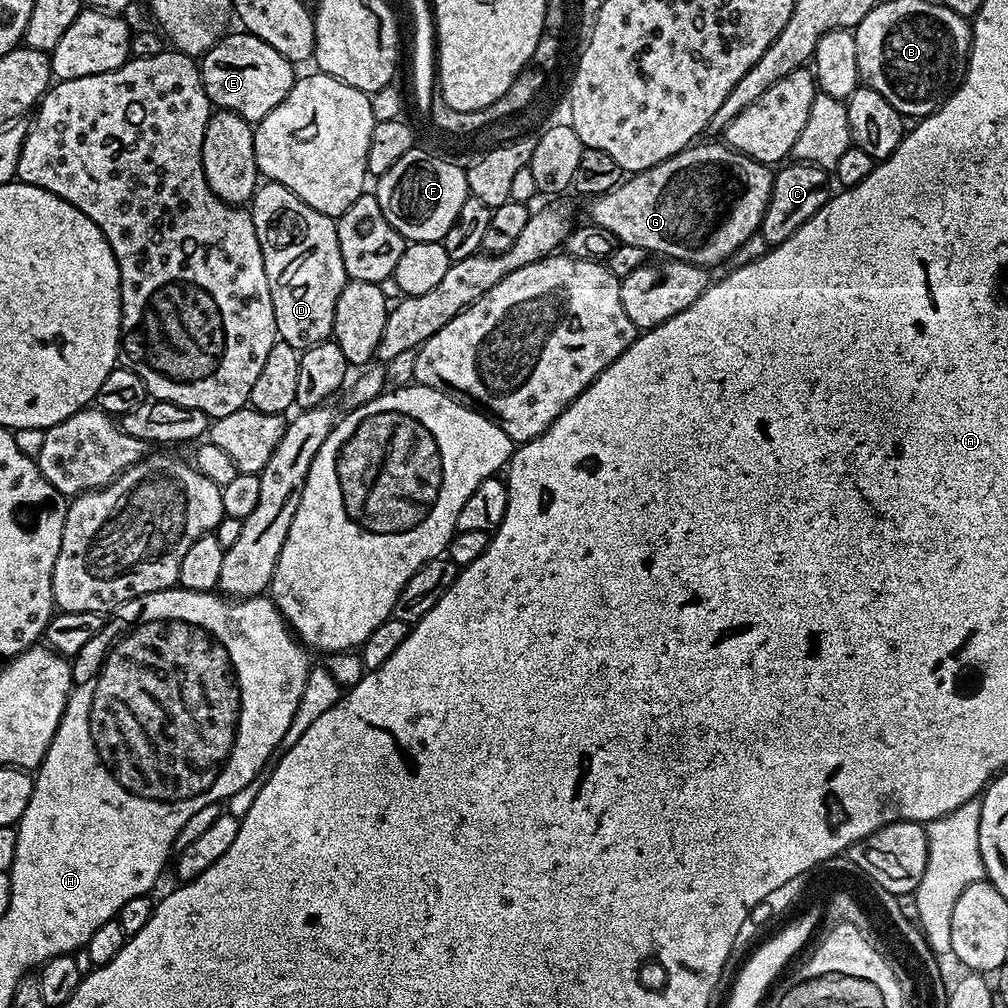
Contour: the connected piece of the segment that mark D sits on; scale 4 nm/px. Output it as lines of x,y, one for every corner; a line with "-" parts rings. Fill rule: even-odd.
271,182
261,183
252,193
250,211
258,234
258,246
262,246
266,282
270,282
270,302
274,302
277,337
297,350
324,343
332,334
338,294
342,294
344,285
349,281
346,266
342,266
342,250
338,250
336,220
326,214
318,214
314,206
306,206
306,202
286,190
286,186

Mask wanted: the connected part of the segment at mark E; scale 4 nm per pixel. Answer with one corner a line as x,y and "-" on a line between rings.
243,30
215,41
199,61
200,77
209,101
217,109
236,112
243,120
259,122
290,94
298,79
297,69
291,60
282,58
274,46
266,46
262,38

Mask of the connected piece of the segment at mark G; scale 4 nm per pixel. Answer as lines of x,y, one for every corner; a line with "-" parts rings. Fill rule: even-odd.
723,142
717,144
693,143
676,156
655,164
644,172
637,172
595,197
592,204
591,223
595,227
612,233
619,243
633,244
645,253
665,252
668,260
684,260
711,269
712,264
728,260
752,235
761,231
763,216
772,201
773,169
755,160
745,152
729,148

